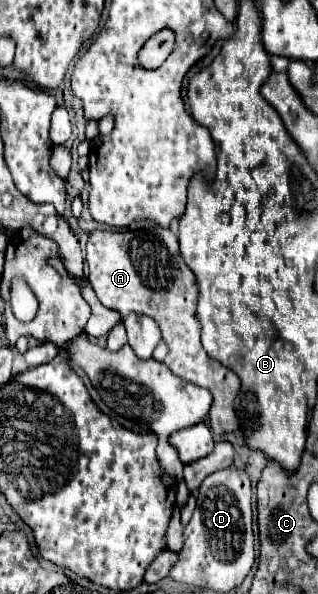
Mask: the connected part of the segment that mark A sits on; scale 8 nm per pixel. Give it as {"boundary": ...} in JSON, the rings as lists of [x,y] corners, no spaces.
{"boundary":[[[155,229],[155,233],[135,231],[91,231],[85,261],[89,265],[89,281],[97,299],[117,311],[123,319],[135,311],[139,315],[153,317],[169,343],[169,355],[165,365],[181,379],[207,387],[213,395],[209,411],[209,427],[215,437],[237,431],[239,419],[233,409],[233,399],[239,393],[239,377],[219,361],[211,359],[199,341],[199,319],[197,319],[197,285],[183,263],[179,253],[177,235],[169,229]]]}

